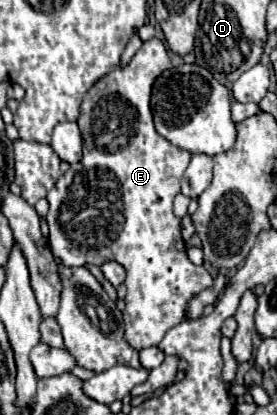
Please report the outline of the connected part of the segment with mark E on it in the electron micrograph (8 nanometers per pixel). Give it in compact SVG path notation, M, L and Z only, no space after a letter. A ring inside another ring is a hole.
M153 37L141 45L125 69L117 67L89 89L77 119L83 135L83 157L63 173L61 183L65 187L65 195L61 201L51 201L47 213L49 247L63 265L103 265L105 261L117 261L125 267L125 339L137 351L157 345L167 329L183 321L187 301L213 285L213 277L205 267L197 267L187 259L185 241L181 237L181 219L173 215L173 199L181 191L181 177L191 161L191 153L171 145L153 127L149 107L151 85L165 69L171 69L171 59L165 45Z

